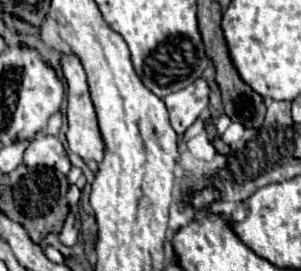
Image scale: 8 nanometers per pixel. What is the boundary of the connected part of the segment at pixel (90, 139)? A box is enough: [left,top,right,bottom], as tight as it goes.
[62,54,104,162]

